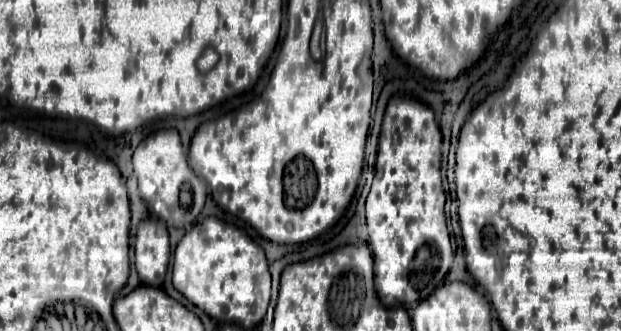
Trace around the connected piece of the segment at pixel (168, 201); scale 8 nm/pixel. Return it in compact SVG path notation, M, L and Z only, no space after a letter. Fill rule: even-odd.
M160 130L138 144L134 150L134 174L138 178L138 190L154 216L164 220L168 226L190 226L196 222L204 208L208 186L188 166L180 136L176 130ZM188 190L188 194L186 194Z

